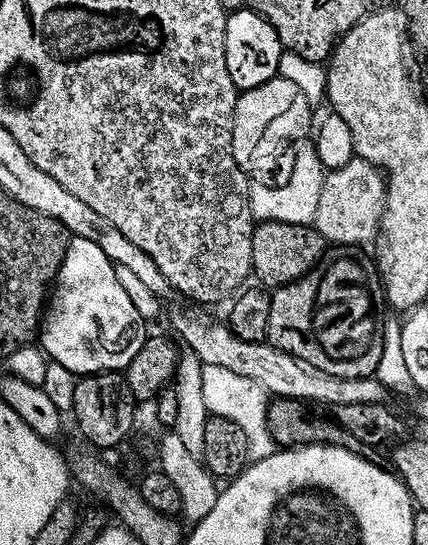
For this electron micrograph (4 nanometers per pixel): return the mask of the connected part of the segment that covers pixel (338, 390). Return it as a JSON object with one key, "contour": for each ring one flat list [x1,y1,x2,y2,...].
{"contour":[[196,309,196,312,192,311,176,311,172,315,172,327,177,331,175,334,179,336,179,338,183,341,184,338,185,343,188,345,187,350,191,352,193,355,197,355,200,359,201,363,204,365,220,365,225,369,230,369,230,371,234,373,238,373,241,377,248,377,251,381,256,381,258,385,264,388,267,391,267,394,272,397,279,397,281,399,303,399,305,401,311,401,313,399,316,403,328,403,327,406,329,408,337,407,338,405,366,405,367,403,378,403,381,402,385,397,384,395,384,387,379,383,379,378,376,377,350,377,347,379,346,377,334,377,334,373,326,373,322,369,318,369,314,365,310,365,306,361,302,361,301,359,295,359,290,353,286,353,282,349,278,349,277,347,273,347,271,343,265,341,263,343,251,343,250,341,242,341,242,337,238,337,232,332,232,330,228,327,227,322,220,321,218,323,216,320,211,319,208,315,203,315,203,310]]}

